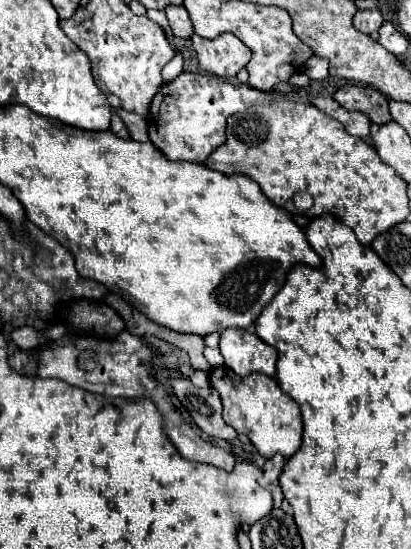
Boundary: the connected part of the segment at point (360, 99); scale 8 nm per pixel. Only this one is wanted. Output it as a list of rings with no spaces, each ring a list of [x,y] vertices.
[[[343,86],[335,92],[335,100],[345,106],[345,110],[367,114],[375,124],[387,124],[393,120],[389,100],[371,86]]]

